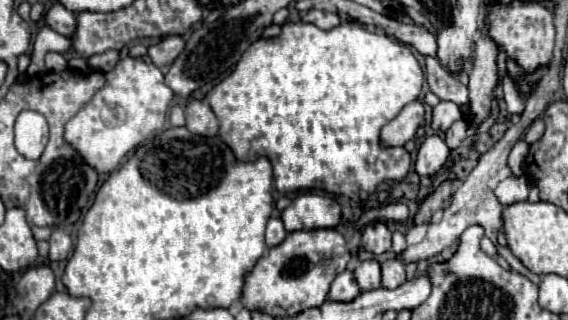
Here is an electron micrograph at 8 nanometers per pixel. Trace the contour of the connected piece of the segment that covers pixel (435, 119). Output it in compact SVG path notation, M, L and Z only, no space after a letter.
M440 101L434 109L432 109L432 123L430 127L438 133L444 133L454 121L462 119L462 111L456 103L452 101Z

